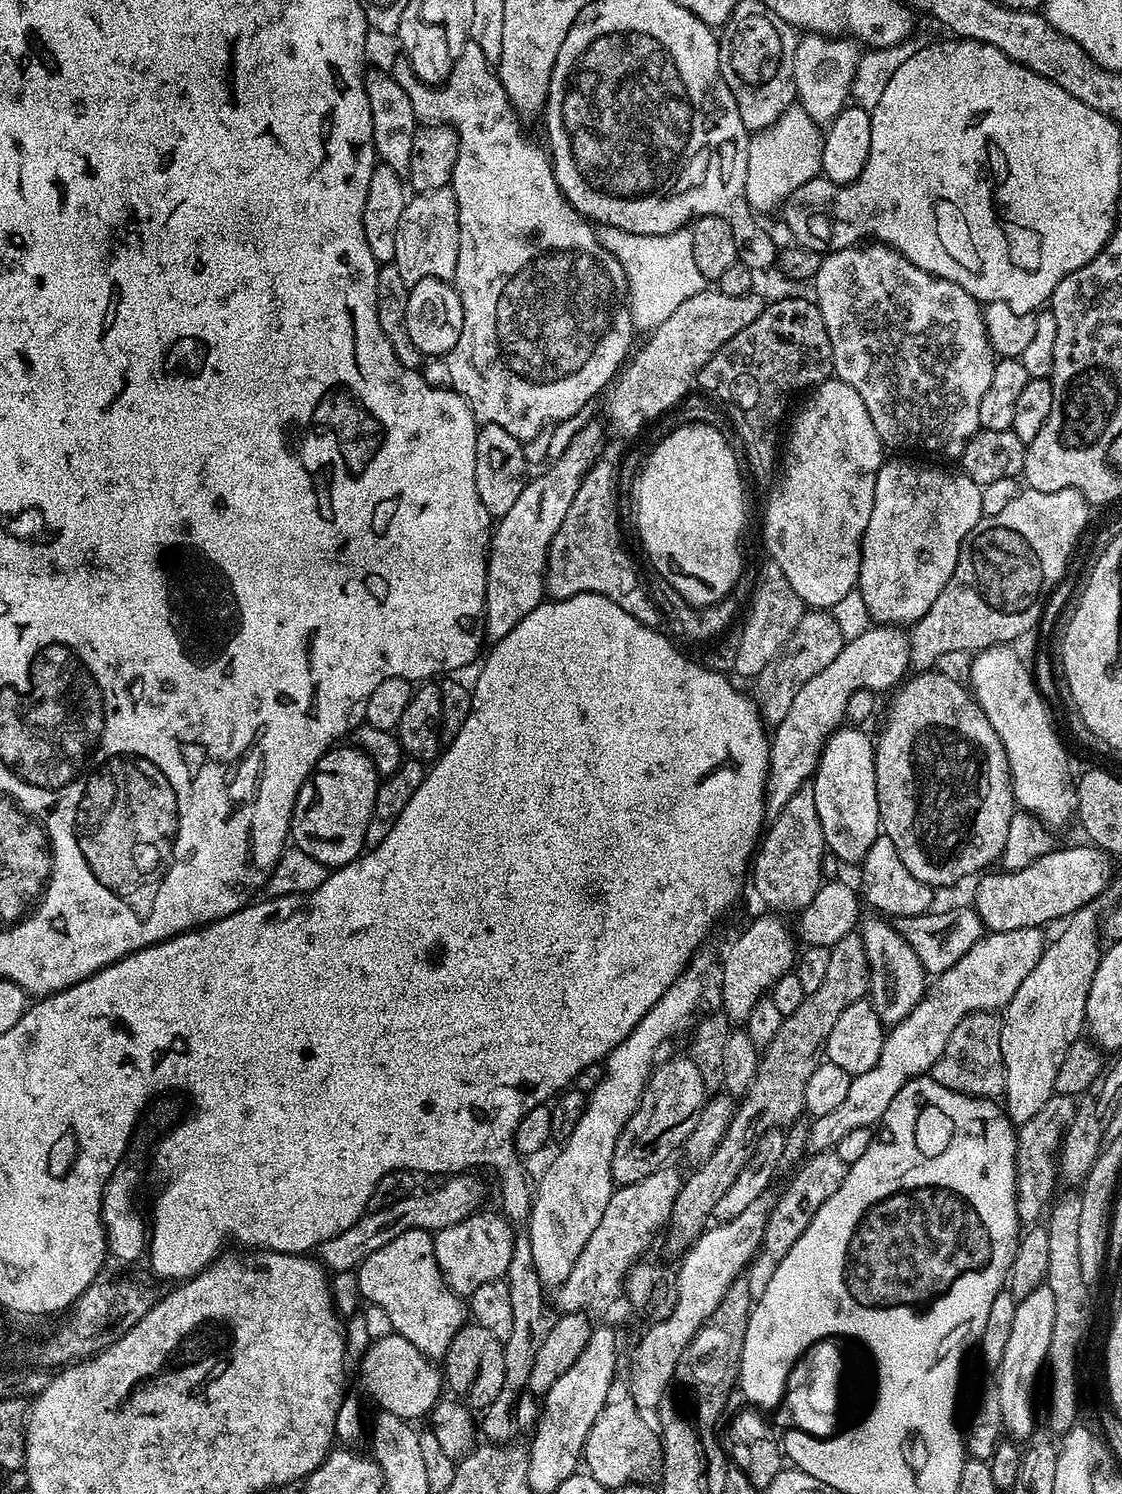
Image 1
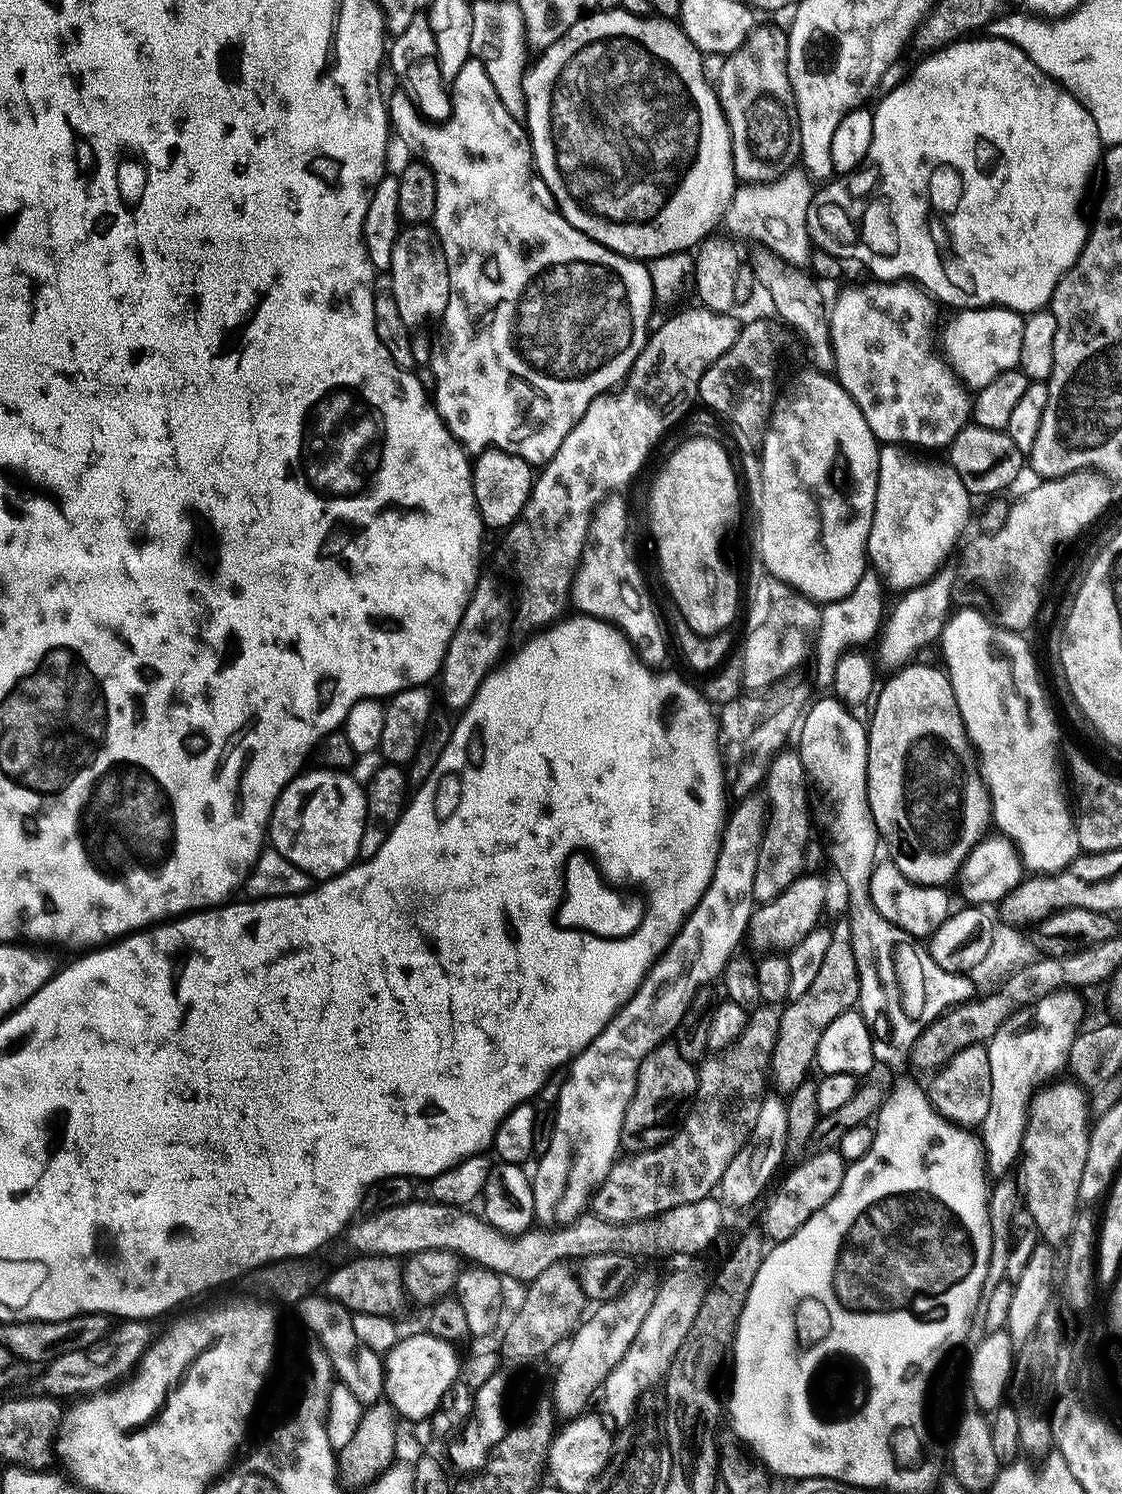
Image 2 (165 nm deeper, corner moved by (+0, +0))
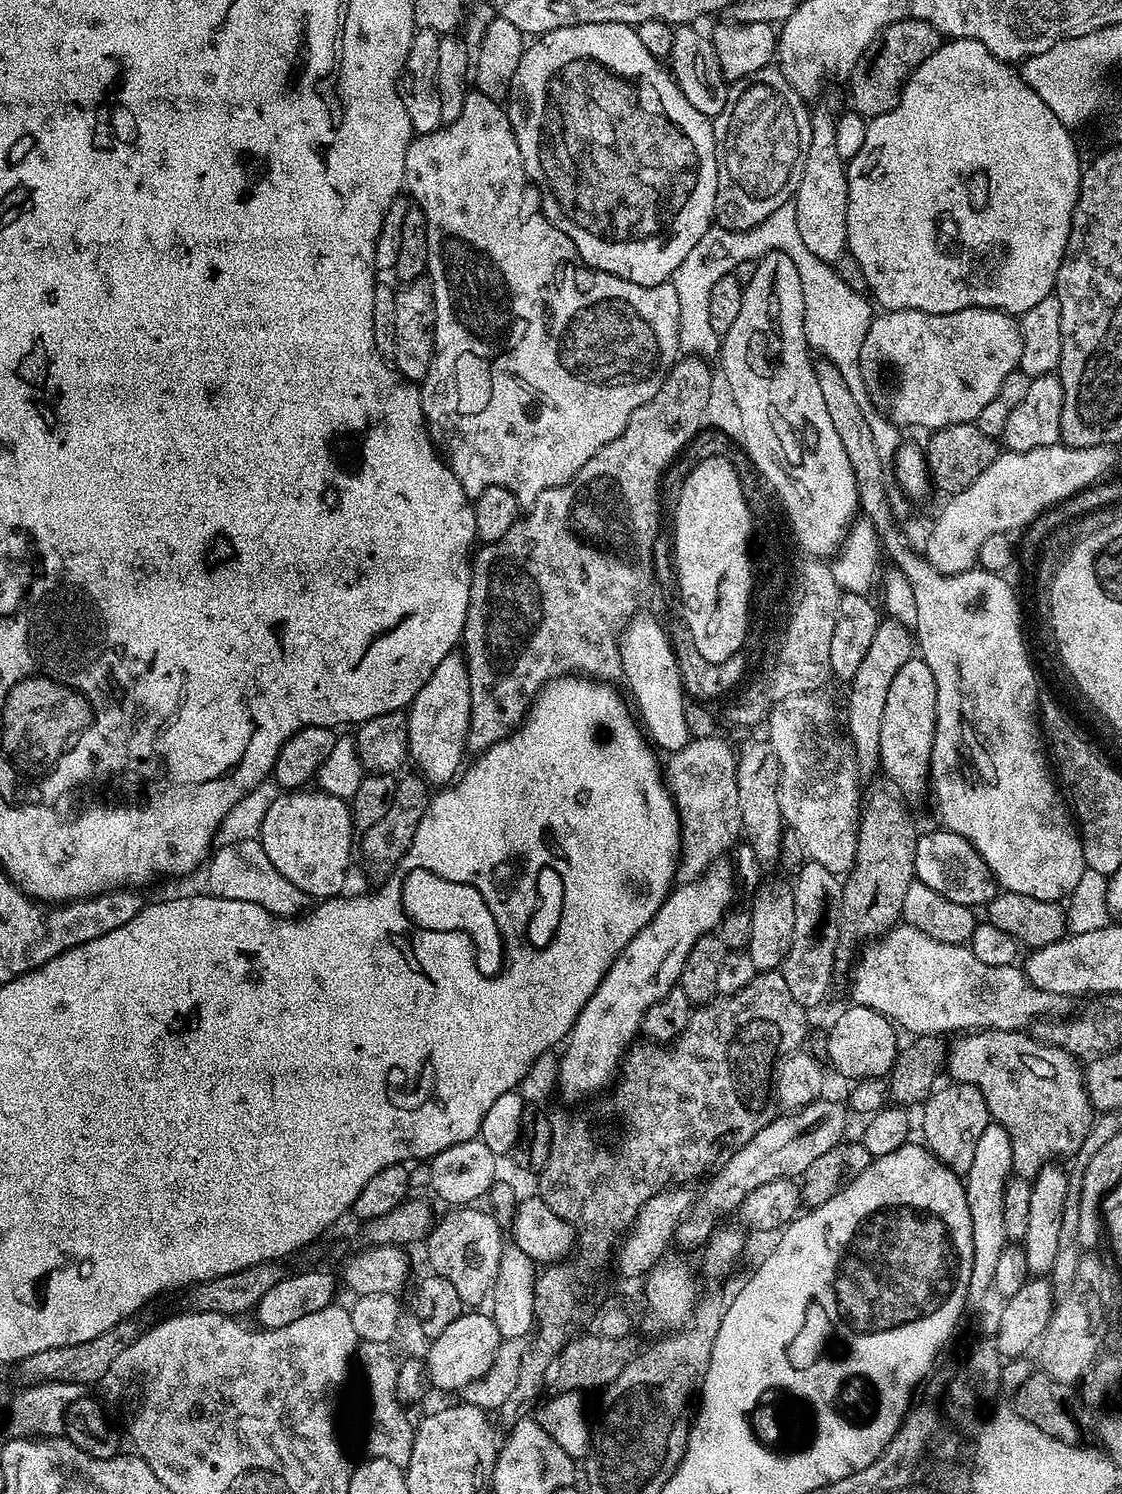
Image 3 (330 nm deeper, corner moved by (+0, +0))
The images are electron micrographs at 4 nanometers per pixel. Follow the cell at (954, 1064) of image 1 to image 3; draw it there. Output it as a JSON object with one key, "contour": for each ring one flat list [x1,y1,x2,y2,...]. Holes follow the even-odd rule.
{"contour":[[952,1082,949,1085,949,1088,941,1087,933,1091,922,1105,924,1111,924,1117,920,1120,920,1128,924,1131,922,1143,950,1171,967,1174,970,1162,974,1162,978,1138,982,1138,982,1130,986,1130,986,1126,990,1123,988,1107,982,1094,973,1084]]}

